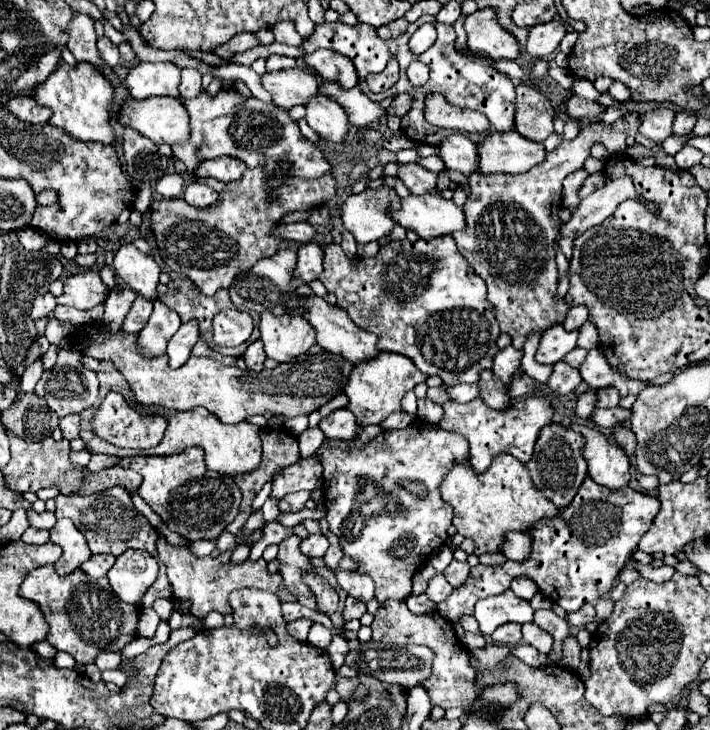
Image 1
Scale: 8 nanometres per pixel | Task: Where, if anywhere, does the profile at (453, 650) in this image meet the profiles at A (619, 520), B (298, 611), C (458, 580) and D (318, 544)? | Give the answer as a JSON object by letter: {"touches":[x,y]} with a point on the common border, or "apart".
{"A":{"touches":[444,617]},"B":"apart","C":"apart","D":"apart"}

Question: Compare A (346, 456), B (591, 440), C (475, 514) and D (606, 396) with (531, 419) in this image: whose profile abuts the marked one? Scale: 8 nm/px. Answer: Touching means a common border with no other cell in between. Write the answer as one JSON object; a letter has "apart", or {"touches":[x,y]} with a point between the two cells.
{"A":{"touches":[459,434]},"B":"apart","C":{"touches":[491,462]},"D":"apart"}

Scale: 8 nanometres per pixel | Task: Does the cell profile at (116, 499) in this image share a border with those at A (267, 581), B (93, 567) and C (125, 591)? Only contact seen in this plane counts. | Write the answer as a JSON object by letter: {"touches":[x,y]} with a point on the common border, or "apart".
{"A":{"touches":[155,544]},"B":{"touches":[105,552]},"C":{"touches":[138,549]}}

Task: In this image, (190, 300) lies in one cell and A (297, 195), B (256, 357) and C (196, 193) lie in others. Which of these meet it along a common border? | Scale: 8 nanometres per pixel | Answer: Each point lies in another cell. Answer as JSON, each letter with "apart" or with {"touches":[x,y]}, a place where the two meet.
{"A":{"touches":[184,276]},"B":"apart","C":"apart"}

